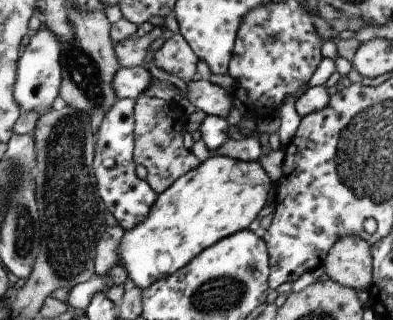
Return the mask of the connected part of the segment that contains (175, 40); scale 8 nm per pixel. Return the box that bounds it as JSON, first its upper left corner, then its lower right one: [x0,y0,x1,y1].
[153,33,198,81]

